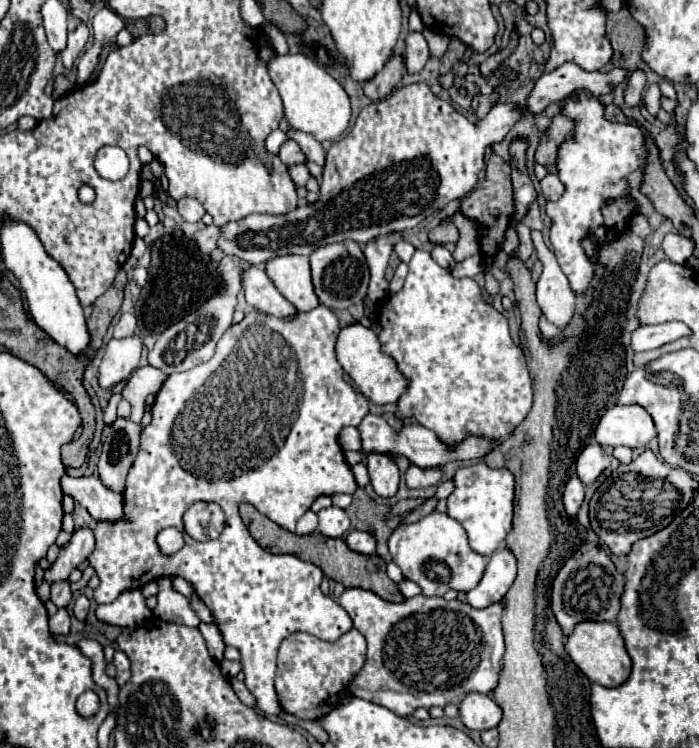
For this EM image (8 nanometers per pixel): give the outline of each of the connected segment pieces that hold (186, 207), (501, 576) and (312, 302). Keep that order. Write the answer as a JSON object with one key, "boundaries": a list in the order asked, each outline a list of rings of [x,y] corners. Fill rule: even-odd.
{"boundaries":[[[[183,197],[183,199],[177,203],[177,209],[179,209],[181,217],[183,217],[185,221],[191,221],[191,223],[201,221],[201,217],[205,215],[201,203],[195,201],[195,199],[191,199],[191,197]]],[[[499,549],[489,557],[487,569],[479,585],[467,591],[467,603],[471,607],[489,607],[503,601],[505,593],[515,581],[515,557],[509,549]]],[[[283,255],[267,261],[265,271],[277,291],[297,307],[297,311],[309,311],[319,305],[311,285],[309,257],[305,255]]]]}

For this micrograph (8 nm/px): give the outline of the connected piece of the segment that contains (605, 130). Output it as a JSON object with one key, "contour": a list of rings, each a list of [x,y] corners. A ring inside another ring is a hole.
{"contour":[[[577,91],[579,101],[573,97],[567,101],[563,113],[575,121],[575,139],[565,141],[559,147],[559,179],[565,183],[565,193],[559,201],[547,203],[547,215],[553,219],[551,245],[569,285],[575,293],[583,293],[591,281],[591,261],[581,249],[581,239],[595,235],[603,245],[611,241],[619,231],[625,231],[625,223],[637,211],[637,201],[627,193],[623,177],[645,161],[643,133],[637,125],[609,123],[603,117],[603,105],[589,93]]]}

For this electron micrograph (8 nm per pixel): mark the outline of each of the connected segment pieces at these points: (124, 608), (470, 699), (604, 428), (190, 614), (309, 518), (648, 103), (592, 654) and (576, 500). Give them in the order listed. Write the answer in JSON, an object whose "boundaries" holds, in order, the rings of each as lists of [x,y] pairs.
{"boundaries":[[[[139,589],[123,591],[113,603],[99,605],[95,613],[101,621],[109,625],[131,627],[131,629],[141,627],[151,617],[151,609],[145,605],[145,597]]],[[[469,693],[459,703],[459,719],[467,729],[493,729],[501,721],[501,707],[489,695]]],[[[613,405],[595,429],[595,441],[603,447],[627,445],[631,449],[641,449],[655,435],[653,419],[641,405]]],[[[159,577],[157,585],[159,585],[159,593],[157,593],[157,607],[153,609],[153,615],[157,615],[163,621],[171,621],[171,623],[183,623],[189,627],[197,627],[199,625],[199,617],[191,607],[191,599],[177,593],[173,589],[173,577]]],[[[311,509],[305,511],[305,515],[297,521],[297,533],[299,533],[299,535],[309,535],[309,533],[313,533],[317,527],[319,527],[319,519],[317,519],[317,513],[313,513]]],[[[649,85],[647,91],[645,91],[645,97],[643,97],[643,103],[647,107],[647,111],[655,117],[657,111],[659,111],[659,97],[661,97],[661,91],[657,85]]],[[[581,621],[579,625],[575,625],[573,633],[565,637],[565,649],[591,683],[599,683],[603,687],[617,687],[631,673],[631,659],[625,651],[623,637],[619,633],[619,627],[611,621]]],[[[573,475],[567,485],[565,485],[565,491],[563,491],[563,505],[565,505],[565,511],[569,515],[575,515],[583,503],[583,497],[585,497],[585,485],[579,481],[577,475]]]]}

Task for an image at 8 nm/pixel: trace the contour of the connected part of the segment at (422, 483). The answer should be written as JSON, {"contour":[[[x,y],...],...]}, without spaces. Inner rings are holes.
{"contour":[[[409,465],[405,479],[407,479],[407,487],[415,489],[415,487],[433,487],[441,481],[443,477],[443,469],[435,467],[435,469],[419,469],[419,465]]]}

